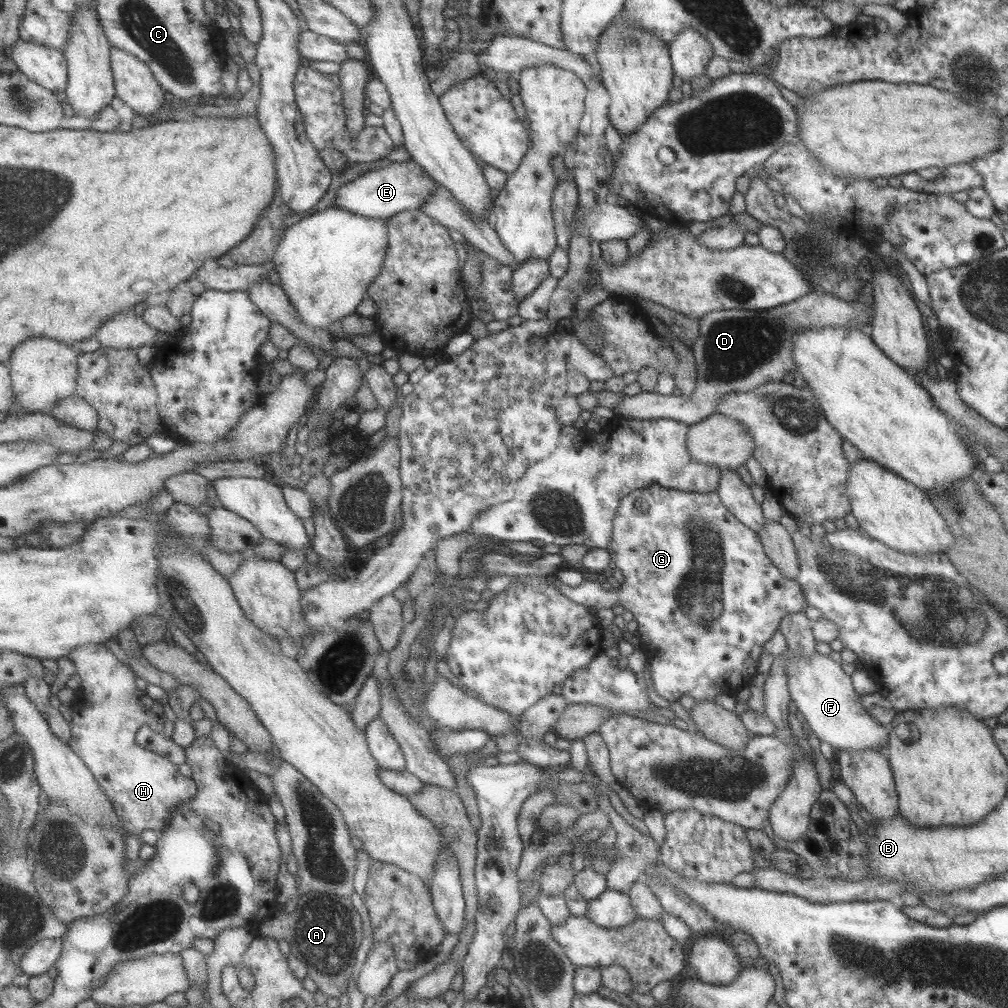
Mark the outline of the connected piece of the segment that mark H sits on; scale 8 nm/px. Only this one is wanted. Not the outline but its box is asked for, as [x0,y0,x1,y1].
[67,645,198,836]

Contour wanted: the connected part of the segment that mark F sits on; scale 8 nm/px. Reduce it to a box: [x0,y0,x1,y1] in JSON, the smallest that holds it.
[785,649,887,751]

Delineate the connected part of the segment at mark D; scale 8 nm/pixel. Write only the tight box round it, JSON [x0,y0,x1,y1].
[613,282,873,425]

